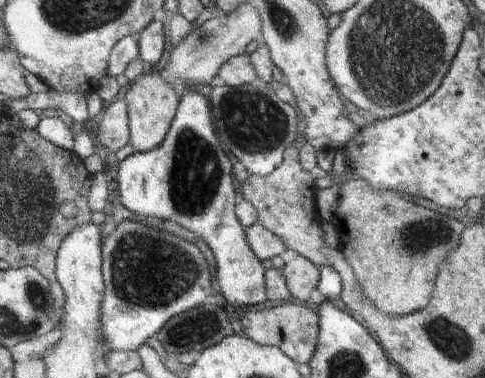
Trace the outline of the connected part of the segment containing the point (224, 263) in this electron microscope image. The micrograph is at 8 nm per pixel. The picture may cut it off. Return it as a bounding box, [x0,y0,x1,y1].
[112,90,266,307]

